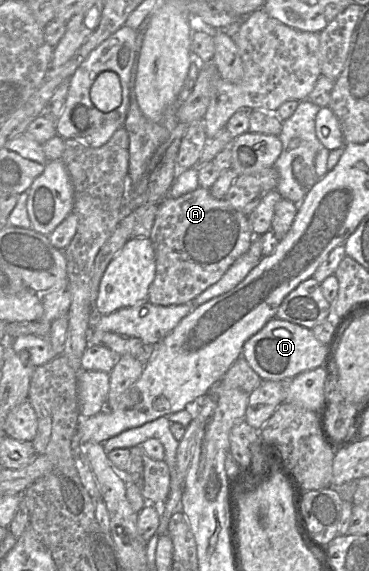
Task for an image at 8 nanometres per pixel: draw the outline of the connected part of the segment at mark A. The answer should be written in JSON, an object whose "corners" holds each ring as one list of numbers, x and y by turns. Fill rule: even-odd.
{"corners":[[198,187,178,198,164,197,149,236,155,252,156,272,149,286,148,301,161,306,193,303,198,295,218,282,229,267,249,251,254,236,248,215,235,209,224,198,214,198,209,189]]}

